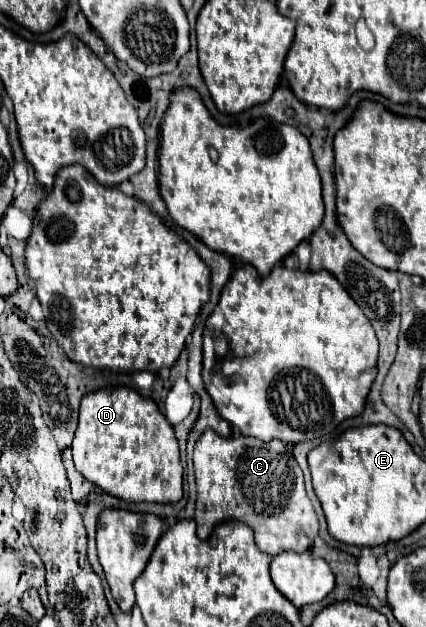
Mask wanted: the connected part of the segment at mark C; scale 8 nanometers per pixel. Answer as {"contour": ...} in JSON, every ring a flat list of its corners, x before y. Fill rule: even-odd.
{"contour":[[205,430,193,450,197,502,195,522,197,536,207,540,213,526,225,518,239,520,255,532,255,544,261,552,277,556,283,550,305,552,317,536,317,516,307,498,305,480,289,446,263,444,251,436,239,440,223,438,213,430],[283,498,289,498,283,508]]}

